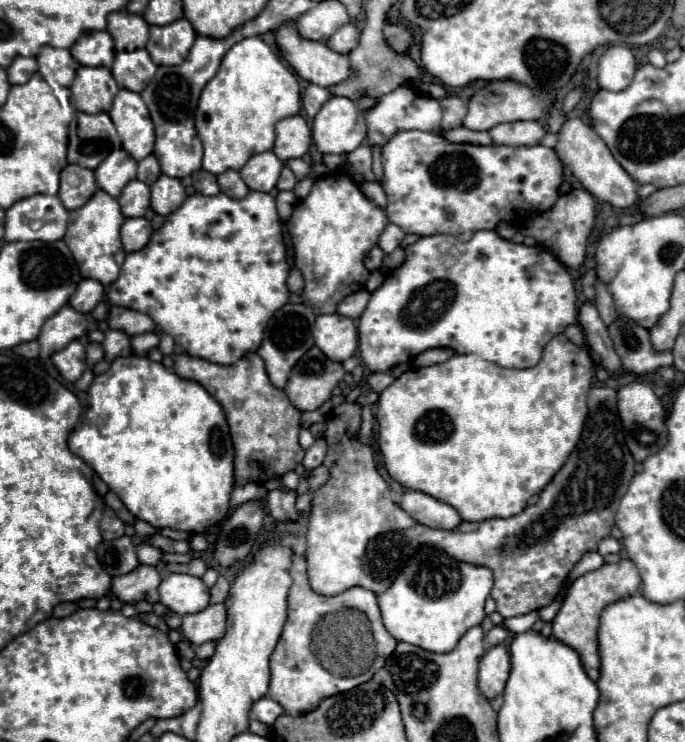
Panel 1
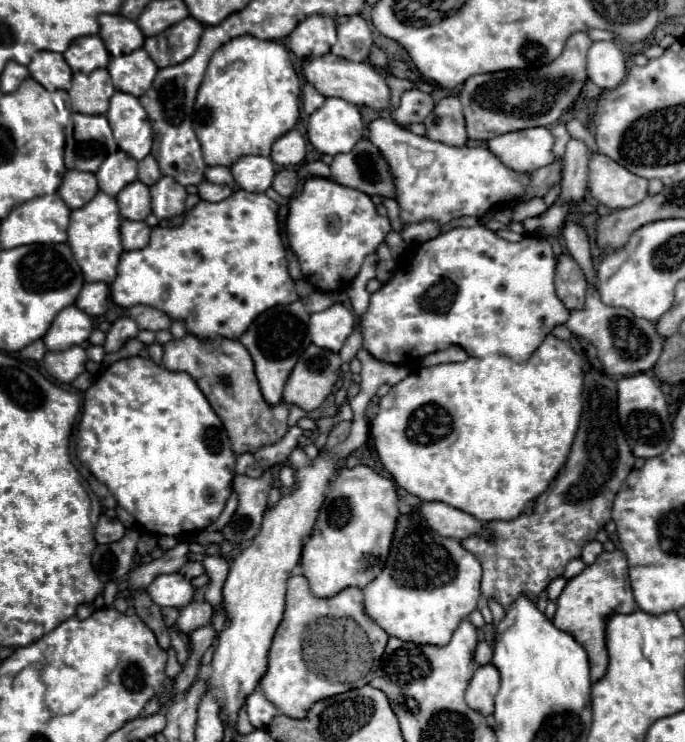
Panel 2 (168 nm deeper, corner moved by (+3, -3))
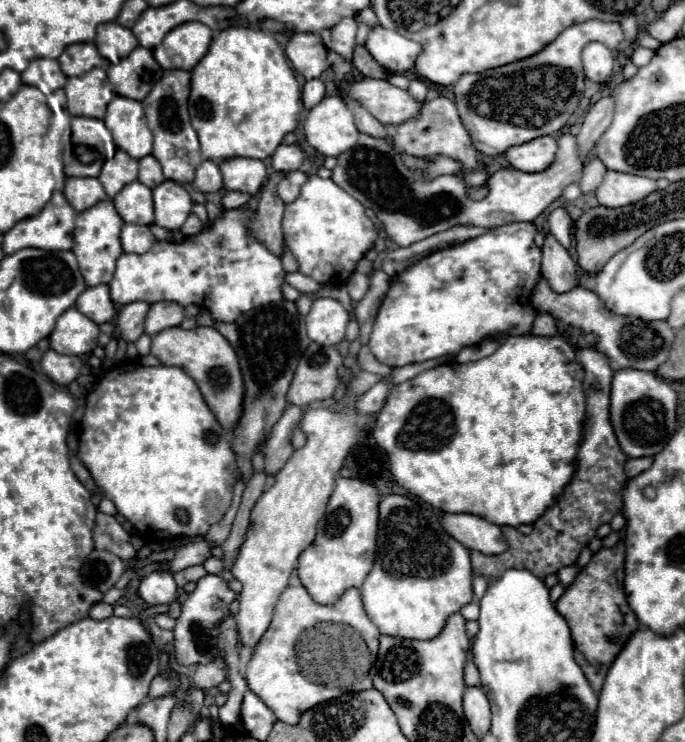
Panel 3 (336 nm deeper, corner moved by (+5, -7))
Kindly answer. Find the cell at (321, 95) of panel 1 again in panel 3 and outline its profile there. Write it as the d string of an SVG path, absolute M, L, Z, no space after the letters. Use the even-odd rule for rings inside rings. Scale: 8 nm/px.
M308 80L302 88L302 104L306 110L314 108L326 96L326 88L322 80Z

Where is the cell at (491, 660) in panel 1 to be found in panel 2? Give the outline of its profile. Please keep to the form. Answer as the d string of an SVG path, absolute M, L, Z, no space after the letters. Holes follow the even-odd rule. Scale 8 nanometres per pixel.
M492 664L478 666L468 690L466 690L466 702L470 708L478 710L484 716L490 716L494 712L494 696L500 688L500 672Z

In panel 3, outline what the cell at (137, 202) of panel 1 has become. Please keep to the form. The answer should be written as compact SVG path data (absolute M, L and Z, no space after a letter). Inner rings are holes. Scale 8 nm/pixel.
M138 180L126 184L114 198L116 212L128 224L152 224L154 222L154 204L152 190Z

